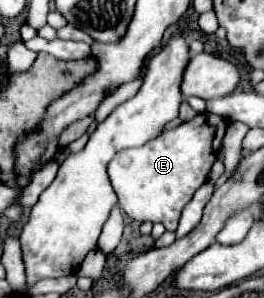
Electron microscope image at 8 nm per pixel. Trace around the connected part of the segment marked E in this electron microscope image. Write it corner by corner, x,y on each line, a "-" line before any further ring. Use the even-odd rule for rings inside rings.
201,113
171,131
163,131
143,147
119,151
111,159
107,173
123,211
135,221
163,223
167,231
175,231
183,207
207,181
209,171
217,161
217,151
221,149
225,131
225,117

